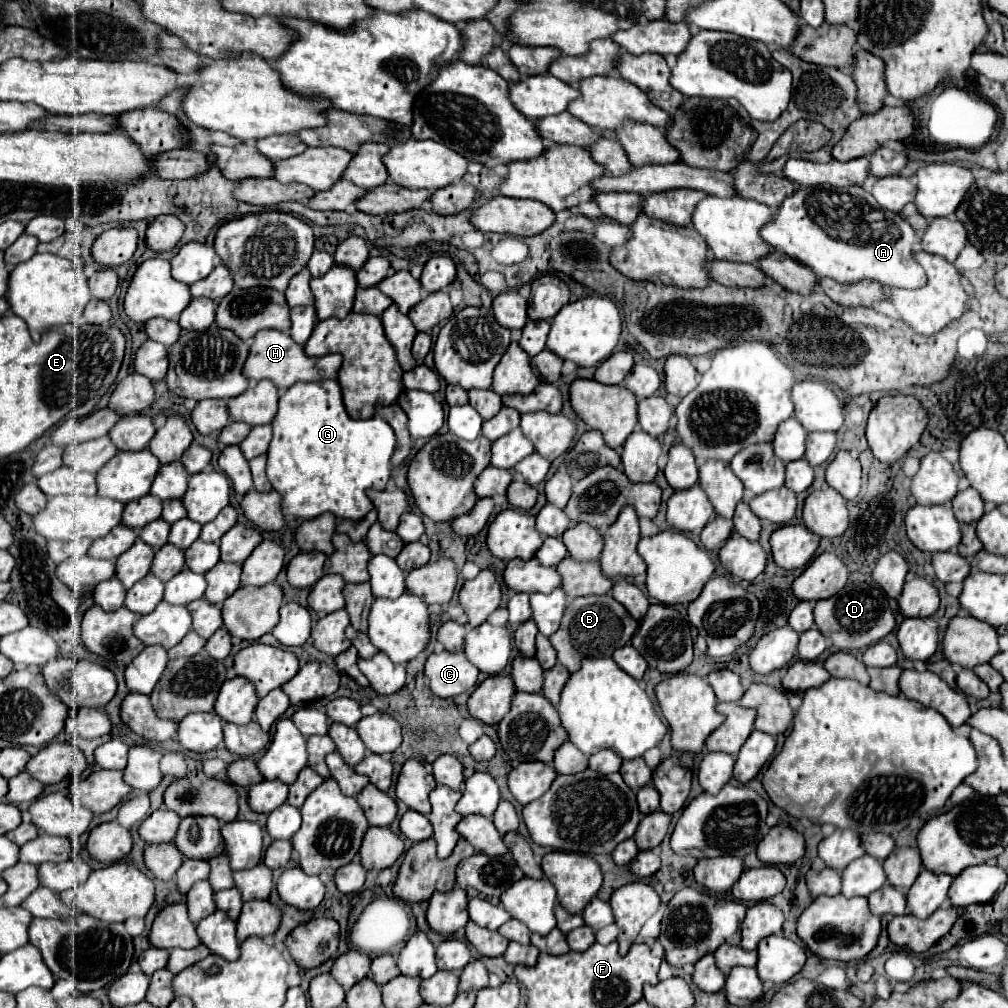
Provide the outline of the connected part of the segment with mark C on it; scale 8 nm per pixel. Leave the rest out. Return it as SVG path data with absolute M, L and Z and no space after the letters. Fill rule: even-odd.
M439 651L431 653L425 663L429 687L437 697L455 697L477 685L479 669L467 661L463 653Z

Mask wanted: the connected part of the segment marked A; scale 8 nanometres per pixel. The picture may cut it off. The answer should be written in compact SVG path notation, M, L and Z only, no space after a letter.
M833 185L801 187L799 191L795 191L795 195L783 201L773 221L763 227L761 237L773 249L813 269L819 277L829 277L845 285L859 281L877 281L887 287L917 289L927 283L923 267L915 261L915 245L919 245L921 239L917 237L913 227L899 213L881 209L875 197L861 187L845 187L845 189Z

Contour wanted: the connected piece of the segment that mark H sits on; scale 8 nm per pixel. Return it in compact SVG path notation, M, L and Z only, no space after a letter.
M265 329L253 337L253 345L249 347L249 357L243 365L243 375L253 381L269 379L277 389L289 389L297 381L321 381L335 379L341 367L341 355L325 355L325 357L309 357L303 347L297 345L287 333Z

